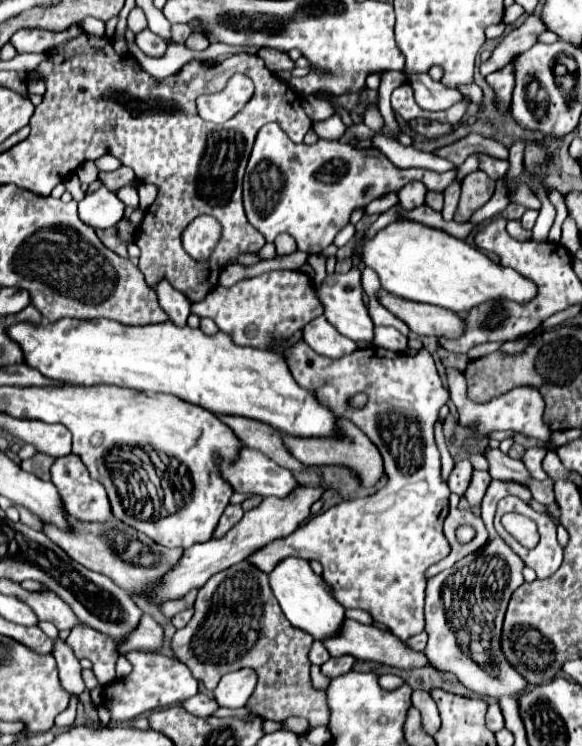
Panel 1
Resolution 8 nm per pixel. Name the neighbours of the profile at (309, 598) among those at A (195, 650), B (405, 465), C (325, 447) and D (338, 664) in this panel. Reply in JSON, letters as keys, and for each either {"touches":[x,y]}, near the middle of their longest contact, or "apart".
{"A":{"touches":[283,612]},"B":{"touches":[333,592]},"C":"apart","D":"apart"}

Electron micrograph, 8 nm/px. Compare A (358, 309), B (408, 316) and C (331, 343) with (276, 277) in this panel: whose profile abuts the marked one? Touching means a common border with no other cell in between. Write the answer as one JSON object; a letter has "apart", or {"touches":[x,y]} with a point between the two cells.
{"A":{"touches":[319,299]},"B":"apart","C":{"touches":[311,320]}}

